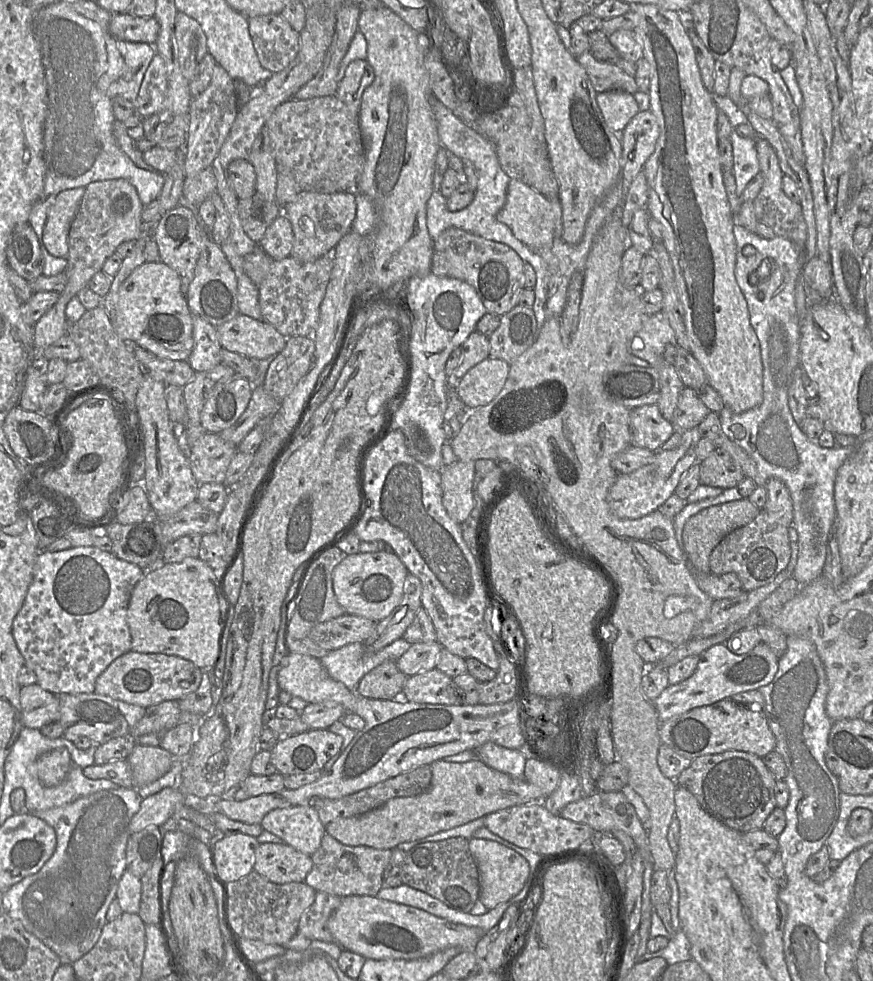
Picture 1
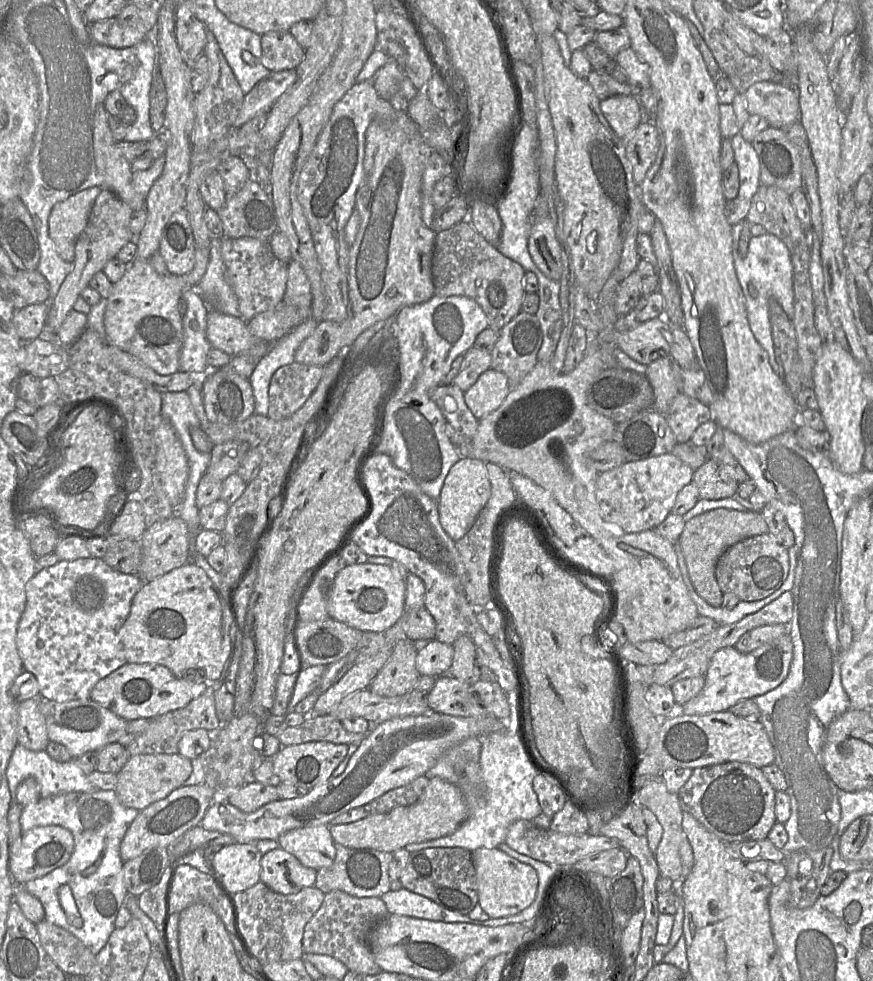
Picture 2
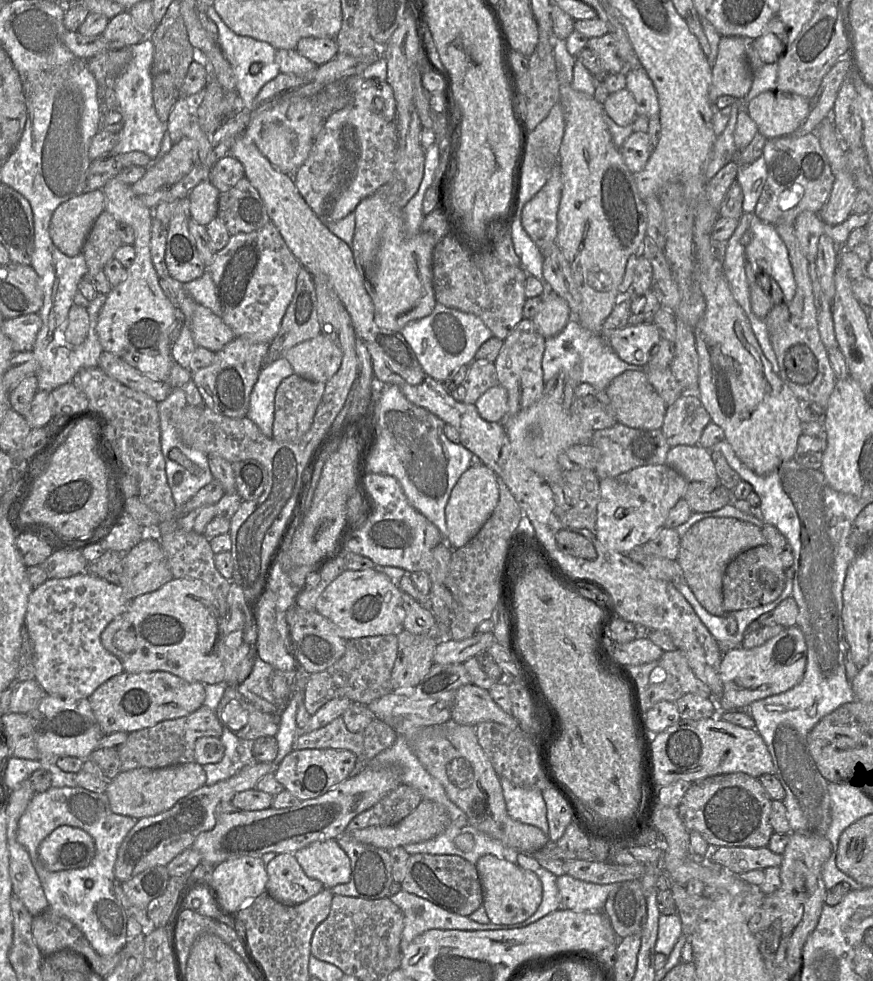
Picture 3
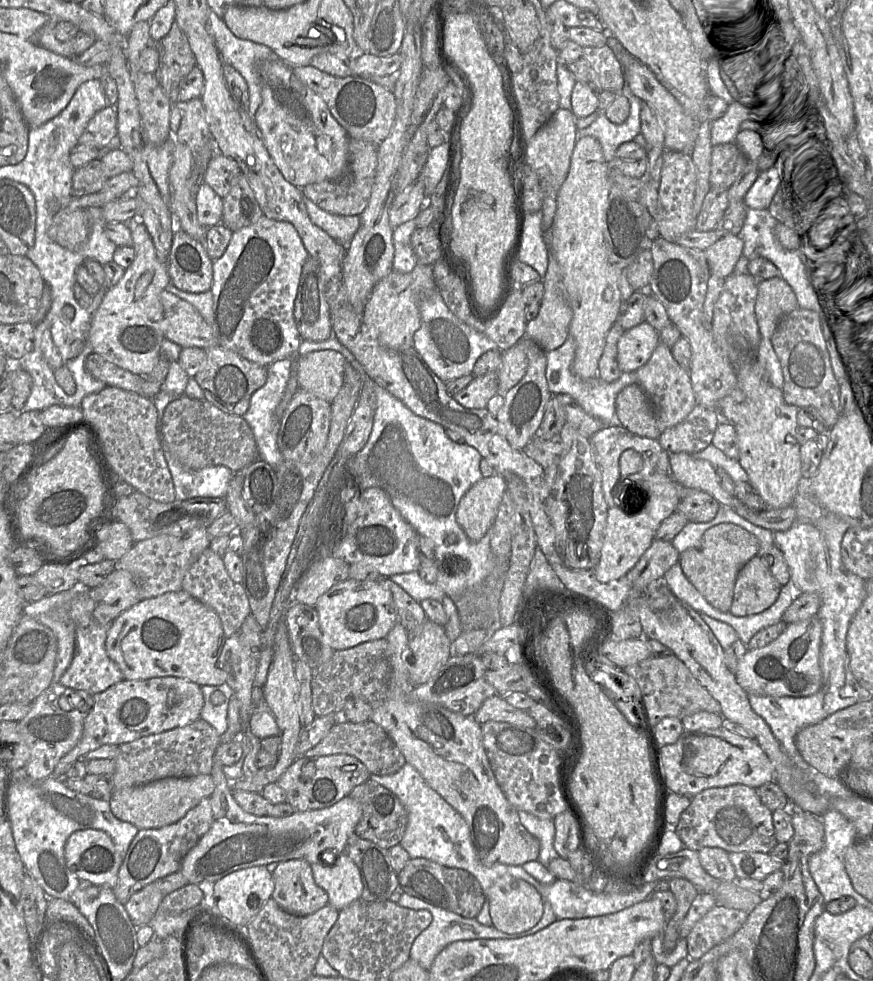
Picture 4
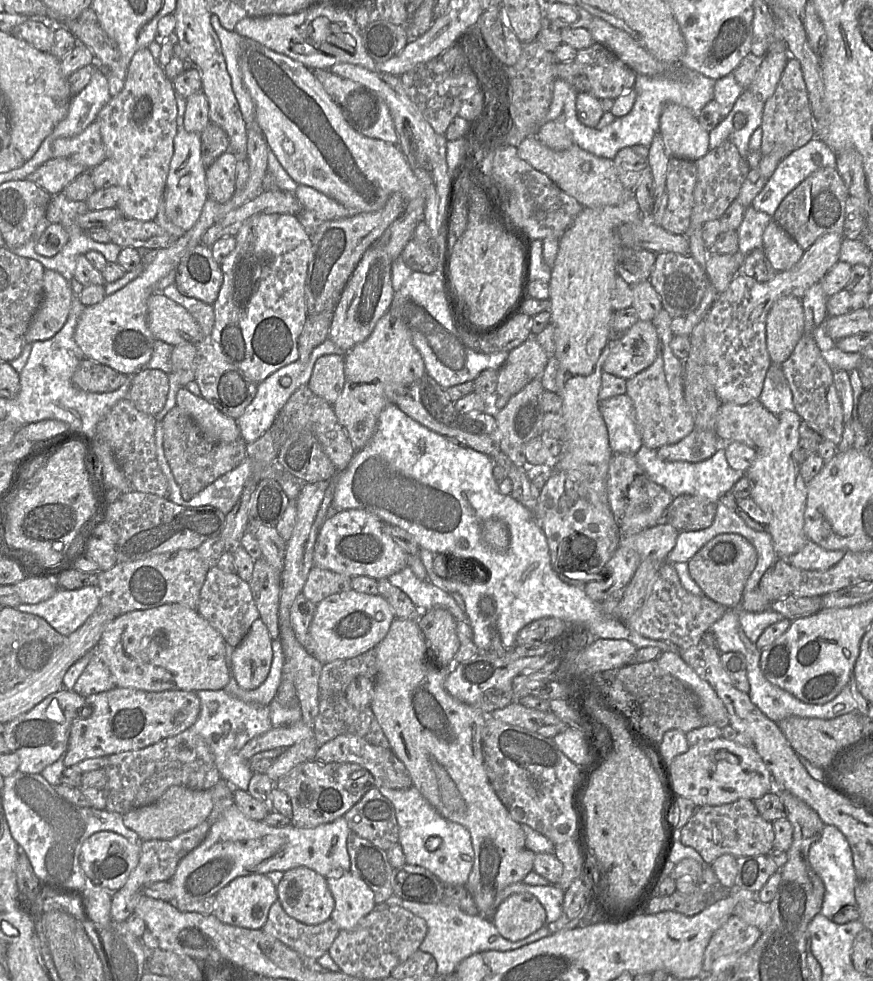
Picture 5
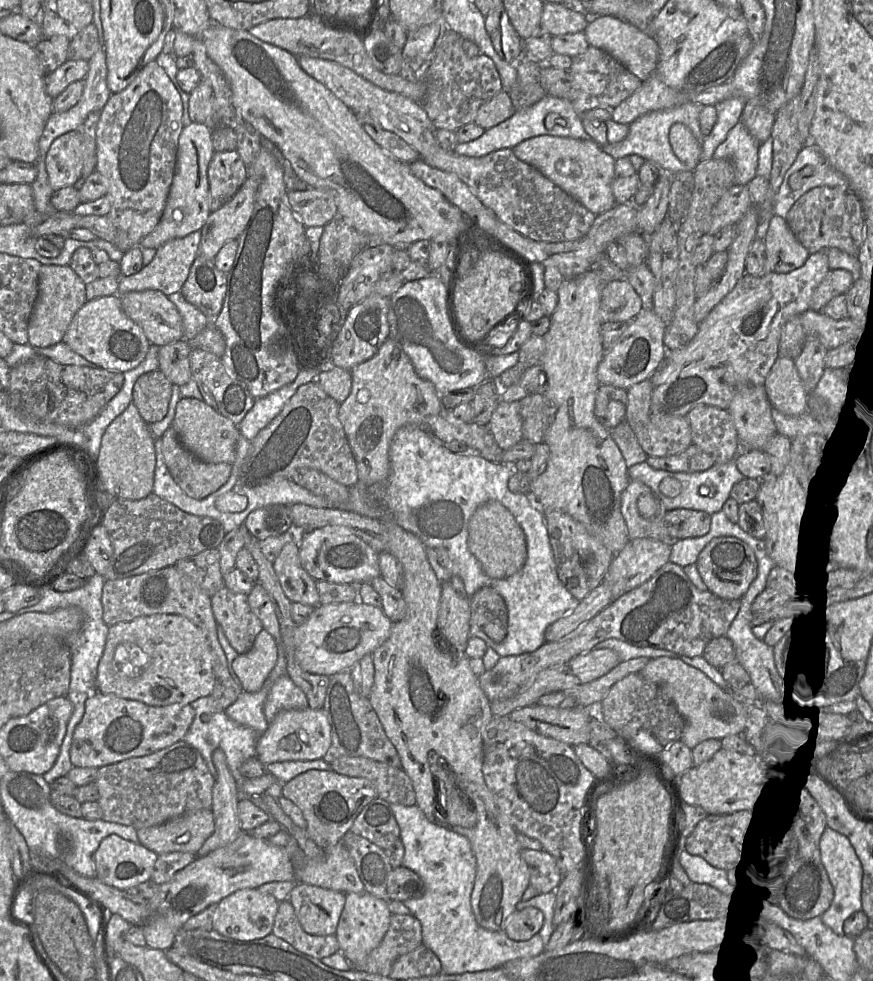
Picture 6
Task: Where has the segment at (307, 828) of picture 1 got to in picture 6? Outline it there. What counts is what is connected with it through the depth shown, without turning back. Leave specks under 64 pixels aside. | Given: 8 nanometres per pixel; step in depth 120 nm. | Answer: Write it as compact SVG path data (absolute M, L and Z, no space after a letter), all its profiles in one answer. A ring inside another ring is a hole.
M367 891L345 893L345 904L336 931L339 951L352 964L362 961L383 940L389 928L391 915L388 902Z

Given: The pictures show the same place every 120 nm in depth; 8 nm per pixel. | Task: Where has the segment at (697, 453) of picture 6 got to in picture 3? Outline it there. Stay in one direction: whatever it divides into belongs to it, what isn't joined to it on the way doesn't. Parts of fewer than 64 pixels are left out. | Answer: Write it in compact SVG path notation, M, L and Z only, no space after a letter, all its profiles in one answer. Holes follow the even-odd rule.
M684 393L673 404L667 406L660 428L670 447L694 446L711 417L696 393Z

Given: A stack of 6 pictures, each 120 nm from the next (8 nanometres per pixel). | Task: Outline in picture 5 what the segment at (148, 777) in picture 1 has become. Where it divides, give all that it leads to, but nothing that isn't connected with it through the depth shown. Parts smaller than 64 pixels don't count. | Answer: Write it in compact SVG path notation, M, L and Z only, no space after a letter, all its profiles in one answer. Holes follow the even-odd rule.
M171 786L155 803L125 813L123 823L135 831L141 841L169 840L195 828L207 820L213 809L210 790L194 790L184 786Z

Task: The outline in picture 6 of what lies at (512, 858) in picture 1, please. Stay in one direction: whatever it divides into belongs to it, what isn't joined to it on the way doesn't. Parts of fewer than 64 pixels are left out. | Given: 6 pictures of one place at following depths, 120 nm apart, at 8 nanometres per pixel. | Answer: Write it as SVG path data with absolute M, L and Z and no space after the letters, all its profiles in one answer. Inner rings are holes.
M535 907L516 910L508 918L504 932L514 941L527 941L537 934L544 923L544 914Z

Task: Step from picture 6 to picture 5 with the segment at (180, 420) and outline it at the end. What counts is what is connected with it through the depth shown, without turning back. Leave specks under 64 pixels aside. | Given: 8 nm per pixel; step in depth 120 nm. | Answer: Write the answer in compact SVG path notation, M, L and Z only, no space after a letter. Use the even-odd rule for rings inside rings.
M186 387L177 392L176 405L198 424L208 439L229 443L241 437L236 420L223 414L203 397L193 395Z

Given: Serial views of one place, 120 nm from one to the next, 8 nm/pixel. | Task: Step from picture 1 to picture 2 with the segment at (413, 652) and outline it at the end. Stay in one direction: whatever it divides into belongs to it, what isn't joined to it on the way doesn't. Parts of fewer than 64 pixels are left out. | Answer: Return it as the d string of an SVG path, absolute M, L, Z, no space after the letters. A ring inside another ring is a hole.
M430 640L418 650L415 666L420 676L441 676L448 674L454 654L453 645Z

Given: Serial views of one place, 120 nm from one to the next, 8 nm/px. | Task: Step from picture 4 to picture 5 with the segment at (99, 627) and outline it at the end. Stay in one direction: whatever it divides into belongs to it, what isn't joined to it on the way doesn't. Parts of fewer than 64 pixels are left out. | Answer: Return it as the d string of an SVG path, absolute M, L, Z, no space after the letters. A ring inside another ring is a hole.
M97 646L94 656L76 681L73 691L82 696L89 696L99 692L104 692L116 687L115 680L109 668L101 661L97 655Z

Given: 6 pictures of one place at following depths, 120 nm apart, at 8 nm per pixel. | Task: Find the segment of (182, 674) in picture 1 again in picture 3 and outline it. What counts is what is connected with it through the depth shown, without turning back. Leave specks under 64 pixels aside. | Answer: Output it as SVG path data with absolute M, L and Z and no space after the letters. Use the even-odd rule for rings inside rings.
M123 671L101 684L89 697L94 716L104 735L131 733L164 720L187 716L202 705L205 683L189 682L165 671L129 673Z

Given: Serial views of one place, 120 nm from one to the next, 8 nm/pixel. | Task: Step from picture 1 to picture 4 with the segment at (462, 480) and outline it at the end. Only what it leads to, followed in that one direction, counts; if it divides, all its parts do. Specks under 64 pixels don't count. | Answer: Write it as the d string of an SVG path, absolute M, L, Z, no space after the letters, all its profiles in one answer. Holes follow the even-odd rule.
M499 474L482 477L461 498L456 521L472 542L479 541L491 527L507 485Z

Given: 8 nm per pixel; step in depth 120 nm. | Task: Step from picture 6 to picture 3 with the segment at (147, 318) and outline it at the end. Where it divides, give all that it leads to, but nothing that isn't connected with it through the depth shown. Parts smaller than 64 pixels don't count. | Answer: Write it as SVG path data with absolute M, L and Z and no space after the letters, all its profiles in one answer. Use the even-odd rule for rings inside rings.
M201 304L195 305L191 332L196 346L204 347L214 353L235 338L222 318Z

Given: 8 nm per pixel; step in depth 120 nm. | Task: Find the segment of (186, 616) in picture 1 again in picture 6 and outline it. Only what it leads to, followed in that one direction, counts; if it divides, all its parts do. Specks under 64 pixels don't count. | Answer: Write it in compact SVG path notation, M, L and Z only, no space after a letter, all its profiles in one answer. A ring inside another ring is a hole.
M176 614L140 616L109 627L97 668L96 689L103 694L143 702L149 706L191 704L212 694L215 685L212 650L204 632L188 618Z

